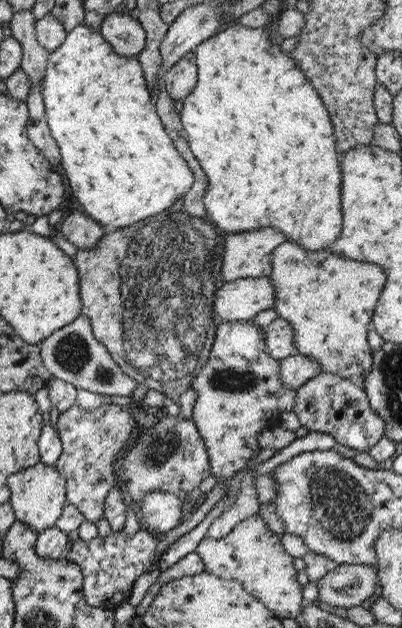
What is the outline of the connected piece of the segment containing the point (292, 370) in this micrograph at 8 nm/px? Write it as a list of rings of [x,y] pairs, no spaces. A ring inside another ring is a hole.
[[[298,354],[279,359],[279,380],[286,389],[297,390],[316,374],[319,374],[319,367],[312,359]]]

